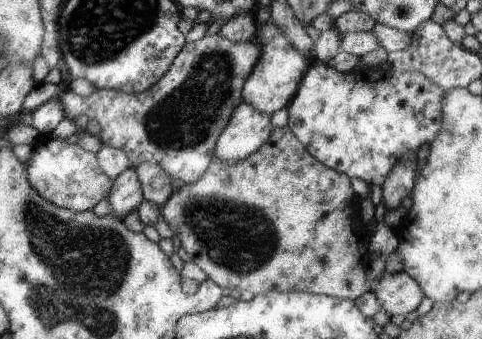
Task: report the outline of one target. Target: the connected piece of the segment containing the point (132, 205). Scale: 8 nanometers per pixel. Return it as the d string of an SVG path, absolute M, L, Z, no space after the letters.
M133 166L113 180L113 186L107 198L112 207L112 215L120 220L128 217L141 206L145 199Z

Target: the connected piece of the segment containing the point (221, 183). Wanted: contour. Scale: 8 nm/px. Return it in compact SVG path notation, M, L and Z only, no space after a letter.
M279 127L273 130L269 141L258 150L257 153L246 158L243 162L230 167L228 163L222 163L221 159L214 158L205 176L195 184L182 186L178 192L161 208L161 214L170 225L172 231L178 234L181 247L192 257L192 263L202 269L208 280L212 280L222 289L238 289L238 291L251 291L254 295L264 294L269 291L290 293L301 291L313 293L314 295L327 295L340 299L355 301L358 296L370 290L370 282L366 278L366 252L368 252L368 240L358 240L354 232L354 208L356 196L350 186L350 178L346 174L338 173L326 167L320 160L313 158L312 153L288 130L288 127Z

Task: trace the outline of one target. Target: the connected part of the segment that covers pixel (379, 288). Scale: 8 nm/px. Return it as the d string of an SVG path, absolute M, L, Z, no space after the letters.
M386 272L375 282L375 290L379 304L390 316L407 315L416 311L418 304L424 300L424 289L416 279L408 274L387 274Z

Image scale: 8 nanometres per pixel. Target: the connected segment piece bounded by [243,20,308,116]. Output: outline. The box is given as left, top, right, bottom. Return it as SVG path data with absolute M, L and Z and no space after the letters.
M272 20L258 24L255 38L260 40L263 48L261 61L245 82L243 102L249 103L261 114L274 115L281 109L286 109L297 95L301 82L306 74L308 62L306 56L300 54L286 40L284 32Z

